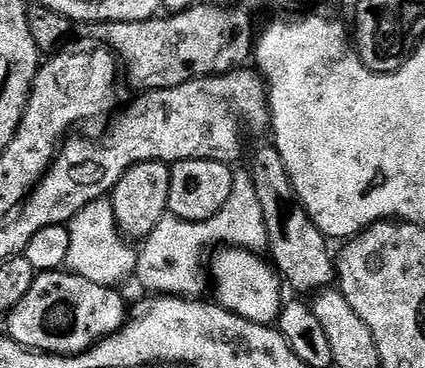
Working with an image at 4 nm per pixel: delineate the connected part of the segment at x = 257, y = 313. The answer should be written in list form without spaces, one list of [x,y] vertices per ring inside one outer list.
[[[223,246],[213,254],[214,260],[211,258],[208,263],[208,275],[212,280],[212,287],[214,283],[213,298],[218,306],[253,323],[277,324],[284,302],[284,284],[273,262],[241,247]]]

